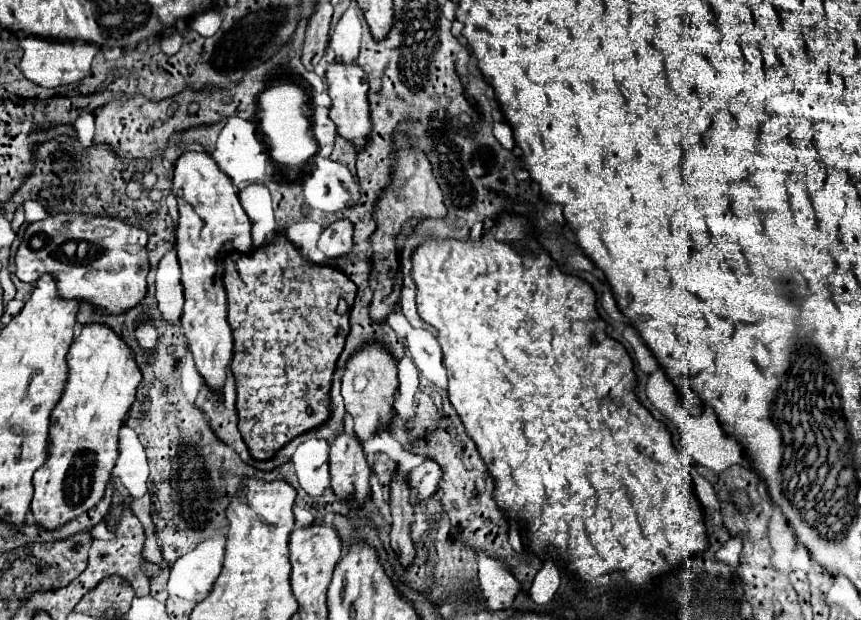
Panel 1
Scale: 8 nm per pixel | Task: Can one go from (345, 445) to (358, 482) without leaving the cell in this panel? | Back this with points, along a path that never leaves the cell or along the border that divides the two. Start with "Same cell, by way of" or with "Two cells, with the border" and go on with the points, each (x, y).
Same cell, by way of (348, 438), (359, 456)

